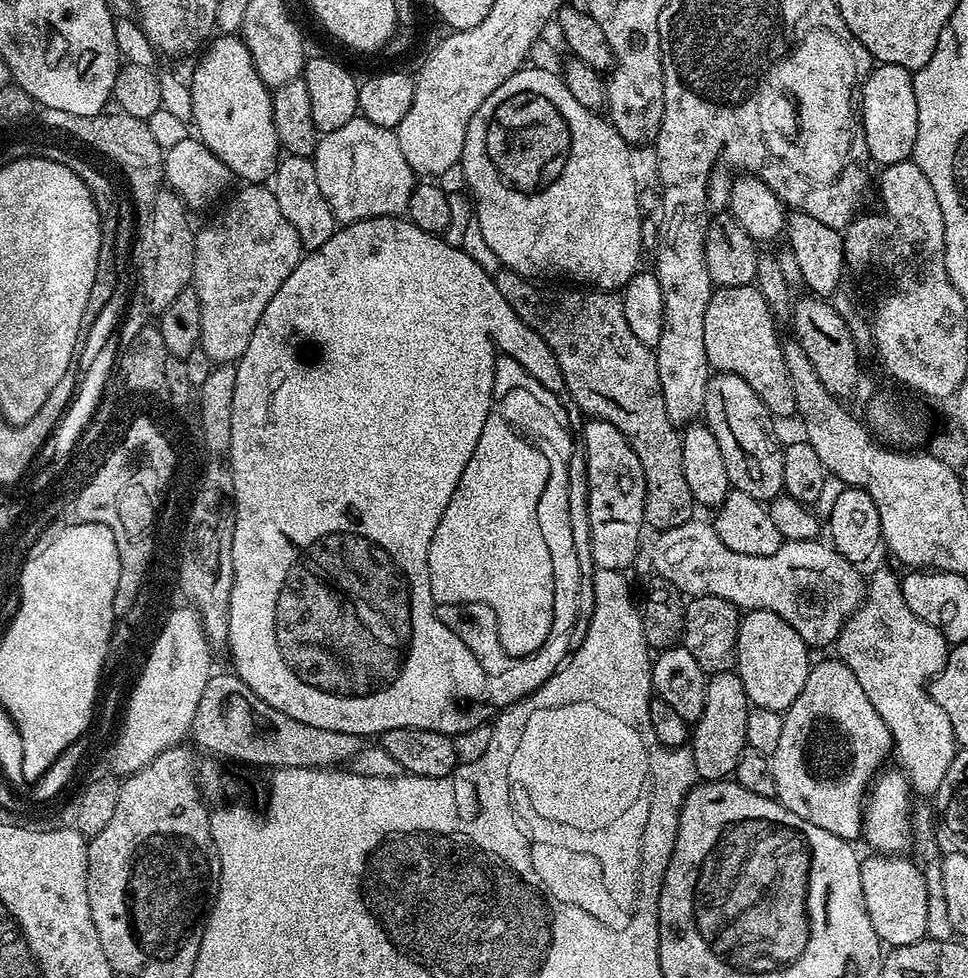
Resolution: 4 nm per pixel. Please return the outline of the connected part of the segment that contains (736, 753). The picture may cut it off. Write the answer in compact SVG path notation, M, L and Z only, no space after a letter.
M736 671L711 673L707 681L706 706L702 718L695 720L690 732L696 775L704 782L726 780L735 773L738 758L746 747L746 718L750 707L746 686L742 686L742 678Z

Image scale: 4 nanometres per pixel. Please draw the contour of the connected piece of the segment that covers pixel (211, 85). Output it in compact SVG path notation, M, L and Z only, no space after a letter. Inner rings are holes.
M217 35L207 48L198 58L201 59L188 84L195 133L237 179L242 178L246 184L267 183L276 172L280 158L271 91L258 78L250 52L239 35Z

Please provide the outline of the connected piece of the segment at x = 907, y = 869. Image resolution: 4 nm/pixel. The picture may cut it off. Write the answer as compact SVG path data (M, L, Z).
M868 854L863 857L860 865L860 877L862 878L862 898L866 902L866 914L870 914L870 922L874 922L874 930L878 934L878 938L888 946L893 948L906 946L907 944L914 944L919 940L927 937L928 931L926 930L926 878L922 871L921 865L915 859L904 860L908 858L901 858L896 854Z

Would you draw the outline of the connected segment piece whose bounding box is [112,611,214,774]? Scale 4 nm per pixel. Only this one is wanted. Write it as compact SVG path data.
M178 611L168 621L164 636L155 644L153 654L144 662L132 685L122 712L124 729L112 752L112 764L120 774L142 770L158 754L175 749L179 745L176 743L191 733L196 702L202 698L202 690L206 690L206 682L214 674L211 651L208 635L201 634L193 612Z

